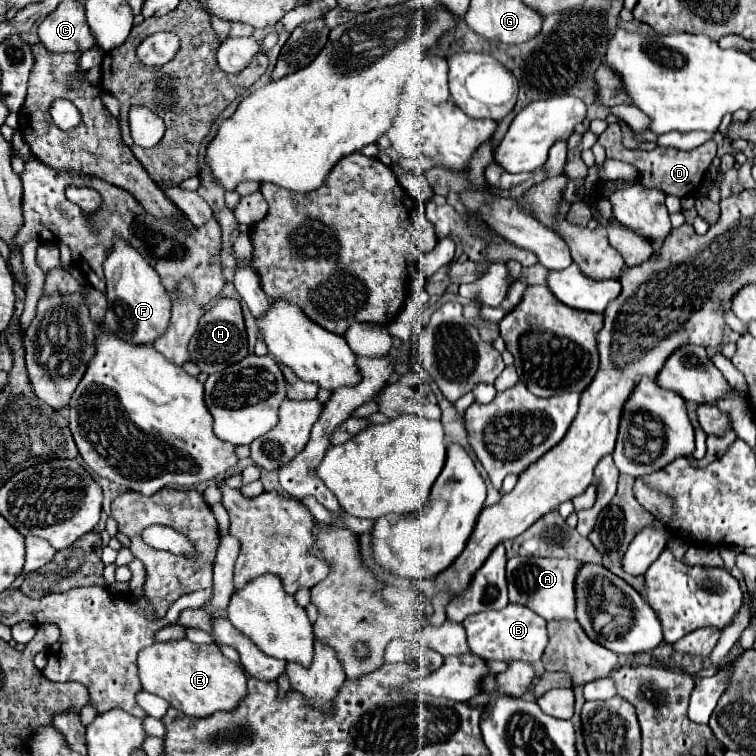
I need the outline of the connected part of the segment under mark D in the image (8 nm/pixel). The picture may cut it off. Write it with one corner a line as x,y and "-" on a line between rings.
608,124
606,132
600,134
600,138
598,138
598,144
602,144
606,148
605,152
608,158
634,164
638,168
638,172
640,172
640,178
638,178
640,184
644,184
648,188
654,186
654,188
662,190
664,194
674,194
674,196
680,196
680,198
692,194
702,184
702,180
706,176
706,170
708,170
708,166
712,164
712,160
716,156
716,142
714,140
708,140
702,146
698,146
694,150
688,150
688,152
676,150
676,148
660,148
660,146
656,146
650,152
626,150
620,144
620,126
618,124

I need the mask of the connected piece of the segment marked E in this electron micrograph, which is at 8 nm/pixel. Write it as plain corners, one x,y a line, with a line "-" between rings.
186,638
154,642
138,656
138,676
142,688
170,702
172,708
204,718
216,710
232,710
246,696
246,676
240,664
230,662
218,644
194,644

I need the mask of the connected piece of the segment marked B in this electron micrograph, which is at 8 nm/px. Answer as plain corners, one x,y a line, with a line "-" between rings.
508,604
502,610
488,610
468,616
464,620
464,628
468,634
468,646
474,654
484,660
524,660
524,662
538,662
546,644
546,620
540,618
530,608
522,604

